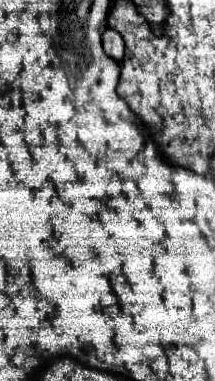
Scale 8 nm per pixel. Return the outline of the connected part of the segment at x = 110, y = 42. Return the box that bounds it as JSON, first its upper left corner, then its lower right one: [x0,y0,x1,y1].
[102,29,124,63]

